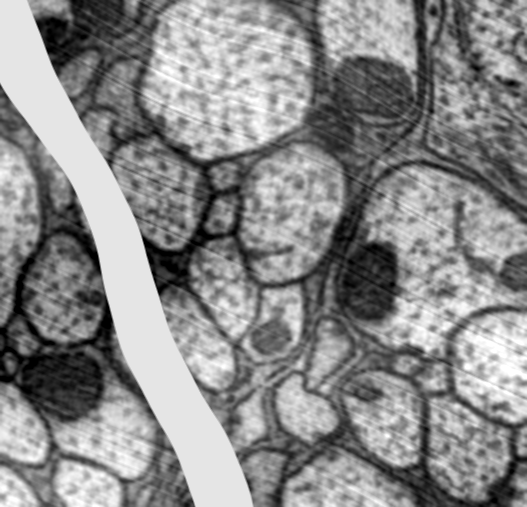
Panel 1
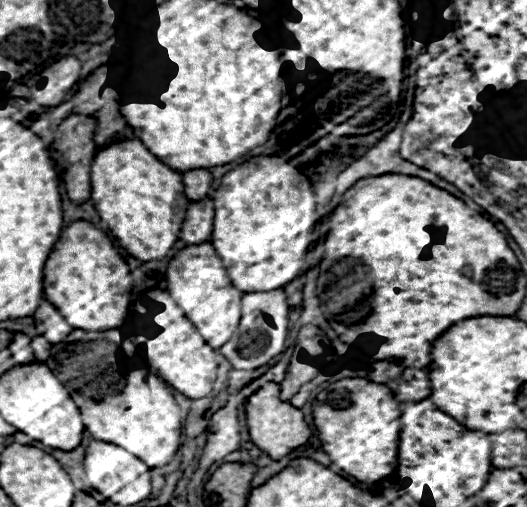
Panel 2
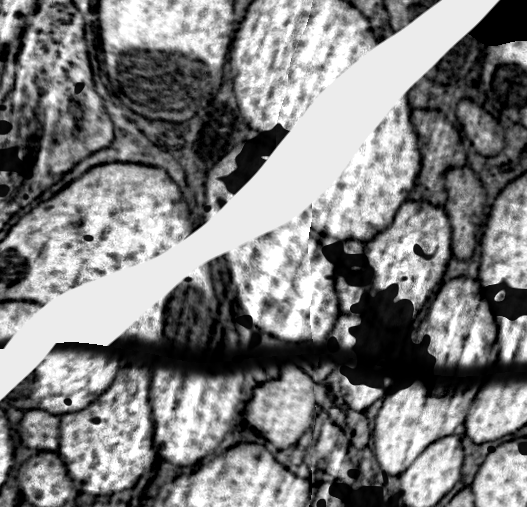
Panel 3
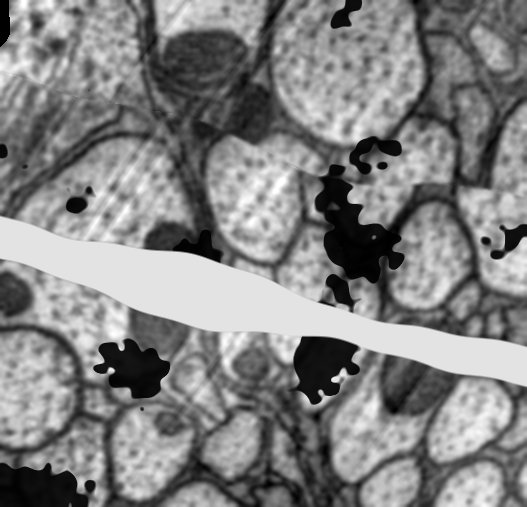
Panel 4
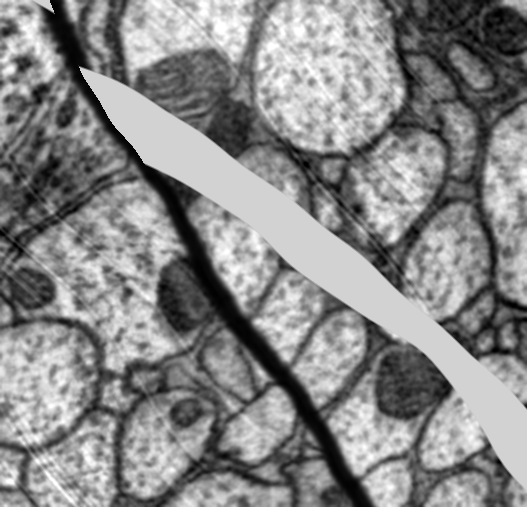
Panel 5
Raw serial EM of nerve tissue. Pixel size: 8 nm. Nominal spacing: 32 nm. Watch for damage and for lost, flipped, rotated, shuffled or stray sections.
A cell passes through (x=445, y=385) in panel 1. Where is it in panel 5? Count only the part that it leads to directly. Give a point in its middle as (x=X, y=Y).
(x=111, y=392)

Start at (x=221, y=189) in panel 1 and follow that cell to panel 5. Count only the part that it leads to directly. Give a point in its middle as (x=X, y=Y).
(x=330, y=169)

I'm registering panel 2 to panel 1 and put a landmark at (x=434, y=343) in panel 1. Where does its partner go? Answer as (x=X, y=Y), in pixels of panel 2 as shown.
(x=417, y=350)

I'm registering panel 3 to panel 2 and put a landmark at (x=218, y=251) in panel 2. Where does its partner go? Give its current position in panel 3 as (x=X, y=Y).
(x=331, y=328)

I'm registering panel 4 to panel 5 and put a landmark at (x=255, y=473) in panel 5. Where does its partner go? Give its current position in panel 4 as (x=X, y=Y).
(x=232, y=490)

